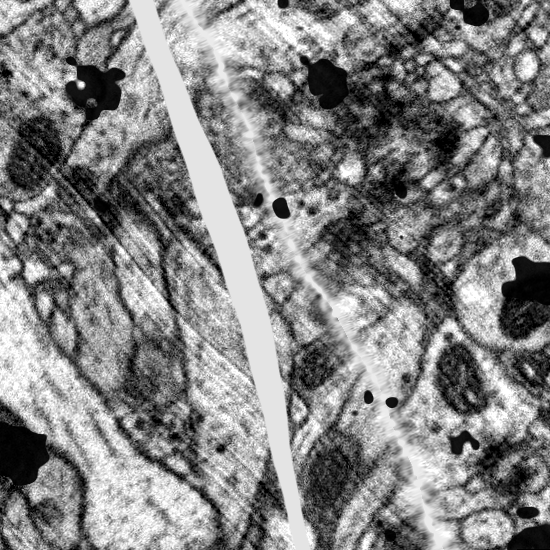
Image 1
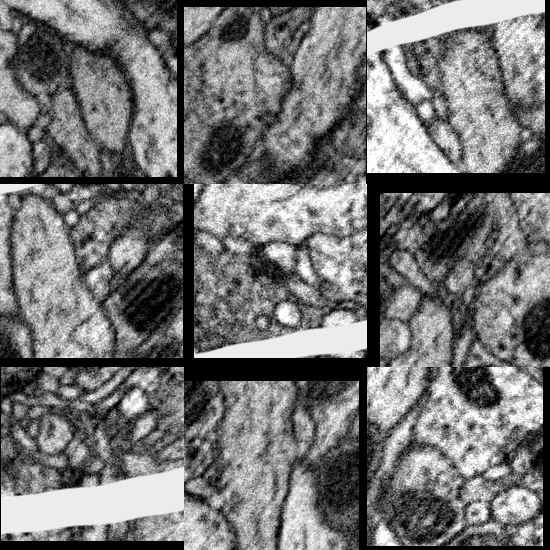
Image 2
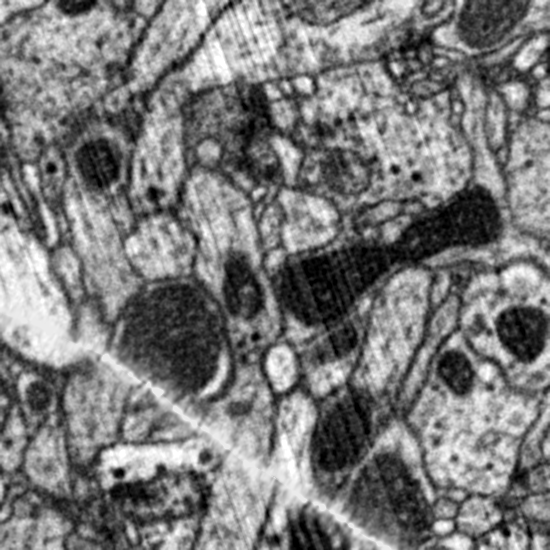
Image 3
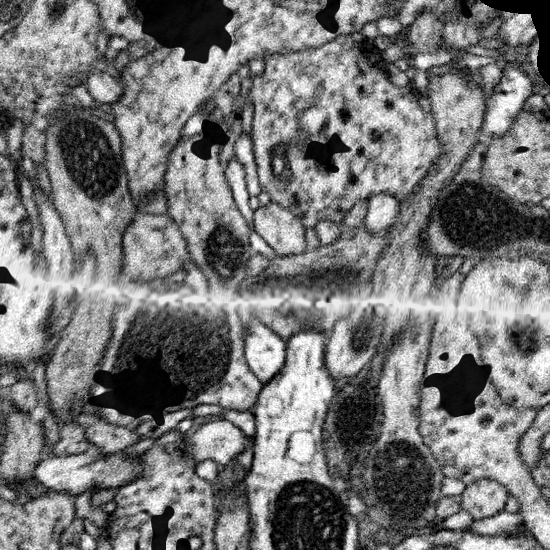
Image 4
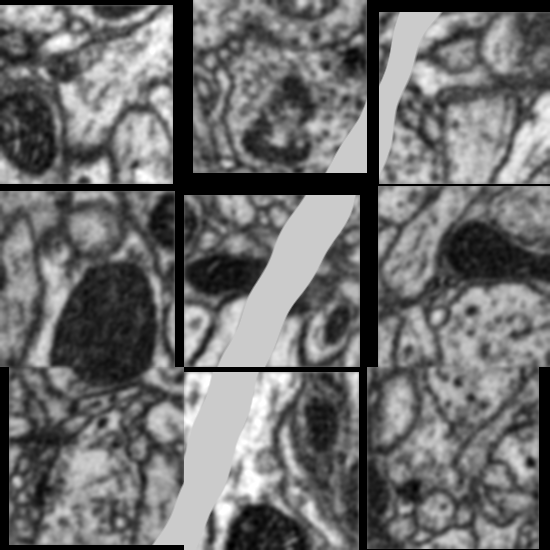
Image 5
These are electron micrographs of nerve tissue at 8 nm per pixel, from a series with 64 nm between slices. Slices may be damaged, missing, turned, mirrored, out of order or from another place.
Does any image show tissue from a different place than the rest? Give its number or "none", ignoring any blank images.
none

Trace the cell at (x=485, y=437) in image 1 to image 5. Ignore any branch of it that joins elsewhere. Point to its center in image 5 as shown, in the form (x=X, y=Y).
(x=428, y=460)

